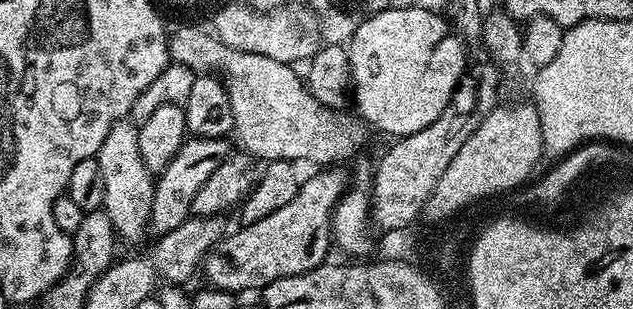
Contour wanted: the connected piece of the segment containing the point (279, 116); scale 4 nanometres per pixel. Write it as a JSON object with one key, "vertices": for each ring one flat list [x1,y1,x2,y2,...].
{"vertices":[[182,26,176,34,174,32,169,37,168,52,173,63,186,66,194,74,220,74,234,115,234,140,240,143,237,145,243,151,257,161,305,160,308,164,320,164,316,166,336,166,339,165,336,164,339,160,346,160,350,156,356,158,363,153,360,151,368,140,369,132,363,119,355,115,347,116,347,111,333,110,316,101,308,92,305,81,299,75,296,77,297,69,293,65,283,64,275,58,266,58,266,54,246,54,242,50,234,50,213,33,206,33,196,26]]}

